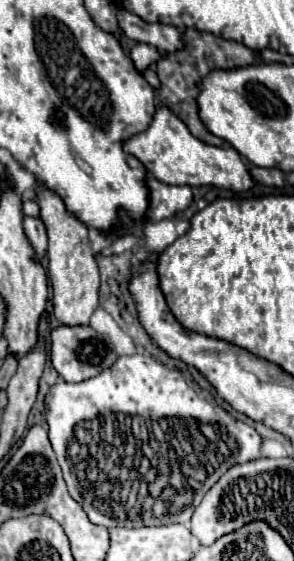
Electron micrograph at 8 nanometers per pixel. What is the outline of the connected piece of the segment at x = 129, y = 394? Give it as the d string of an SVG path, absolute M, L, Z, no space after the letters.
M146 354L120 356L96 378L52 386L46 396L46 420L70 496L82 506L92 524L104 528L190 522L194 508L228 468L260 458L262 438L252 426L238 422L218 406L214 396L202 390L188 372L168 370Z

